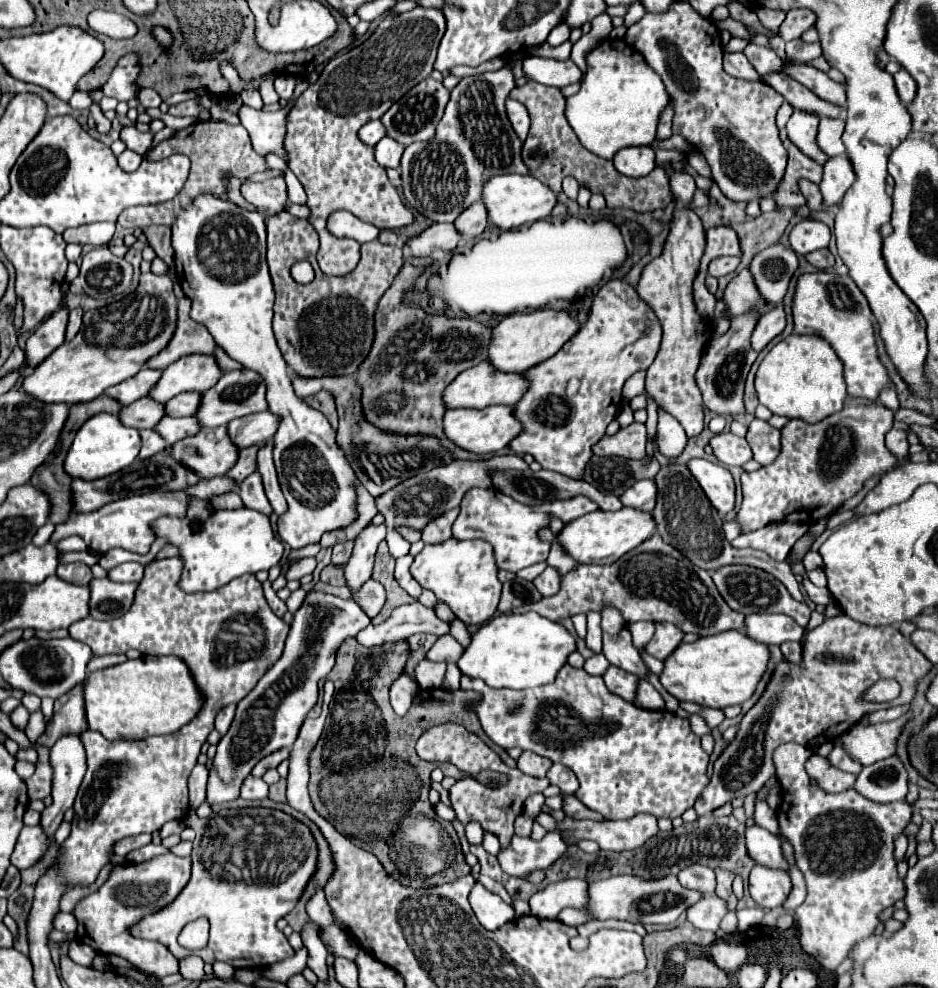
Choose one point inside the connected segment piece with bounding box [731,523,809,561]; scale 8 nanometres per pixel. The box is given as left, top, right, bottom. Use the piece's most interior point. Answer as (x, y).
(777, 540)

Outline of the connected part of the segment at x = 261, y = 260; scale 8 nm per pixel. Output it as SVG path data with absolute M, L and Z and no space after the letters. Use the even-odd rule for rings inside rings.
M199 195L193 201L193 207L177 217L171 231L177 279L185 297L191 299L191 319L203 323L231 359L263 377L267 383L269 411L281 417L279 429L273 437L273 459L289 511L277 519L279 539L291 549L301 549L311 543L319 543L321 535L327 531L349 527L357 519L355 471L343 449L337 445L337 433L329 425L327 417L295 395L287 363L283 363L283 355L279 355L279 347L273 337L271 307L275 291L265 259L263 217L215 195ZM225 265L259 265L259 271L241 281L225 281L217 273L217 269L227 269Z

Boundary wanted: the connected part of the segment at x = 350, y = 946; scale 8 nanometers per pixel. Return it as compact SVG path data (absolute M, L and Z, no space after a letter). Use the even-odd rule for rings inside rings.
M325 927L321 931L321 939L323 943L333 951L333 955L341 955L347 959L355 959L357 957L357 947L355 943L351 943L345 935L345 931L341 931L339 927Z

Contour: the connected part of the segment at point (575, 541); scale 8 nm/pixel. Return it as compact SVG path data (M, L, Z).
M627 509L609 513L609 511L591 511L591 515L583 515L579 519L573 519L571 523L565 523L565 527L555 535L555 541L561 545L561 549L571 555L577 563L613 563L633 547L637 547L641 541L651 537L655 533L655 521L649 513Z

